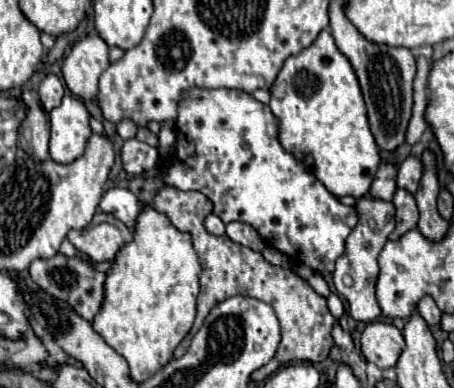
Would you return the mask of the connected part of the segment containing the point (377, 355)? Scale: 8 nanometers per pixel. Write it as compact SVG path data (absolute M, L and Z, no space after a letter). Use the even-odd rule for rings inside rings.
M369 322L361 334L361 352L367 362L373 362L377 368L393 368L403 350L403 334L393 324Z

